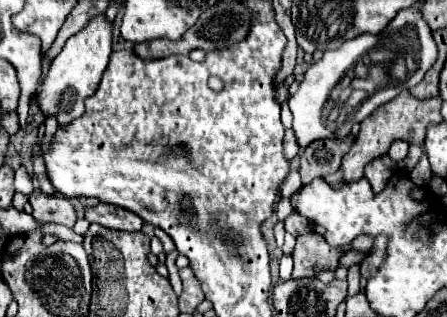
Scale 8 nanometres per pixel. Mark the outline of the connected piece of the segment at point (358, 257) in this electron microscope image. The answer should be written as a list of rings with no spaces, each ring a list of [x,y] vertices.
[[[371,250],[368,253],[360,253],[359,251],[348,251],[340,259],[340,266],[349,268],[354,264],[360,264],[365,257],[371,253]]]

